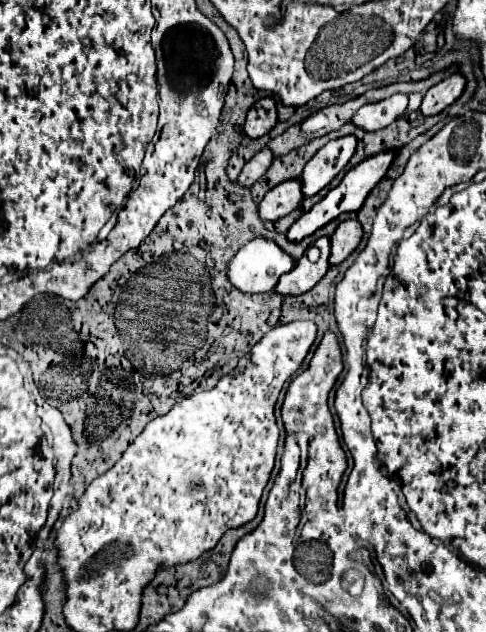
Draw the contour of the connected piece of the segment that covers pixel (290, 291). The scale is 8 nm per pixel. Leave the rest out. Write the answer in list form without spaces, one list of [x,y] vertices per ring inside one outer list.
[[[320,237],[316,243],[316,247],[320,247],[320,259],[316,263],[312,263],[306,255],[302,255],[296,263],[296,267],[288,273],[280,277],[280,283],[276,285],[276,291],[280,291],[282,295],[302,295],[306,291],[310,291],[328,271],[330,263],[330,237]]]

